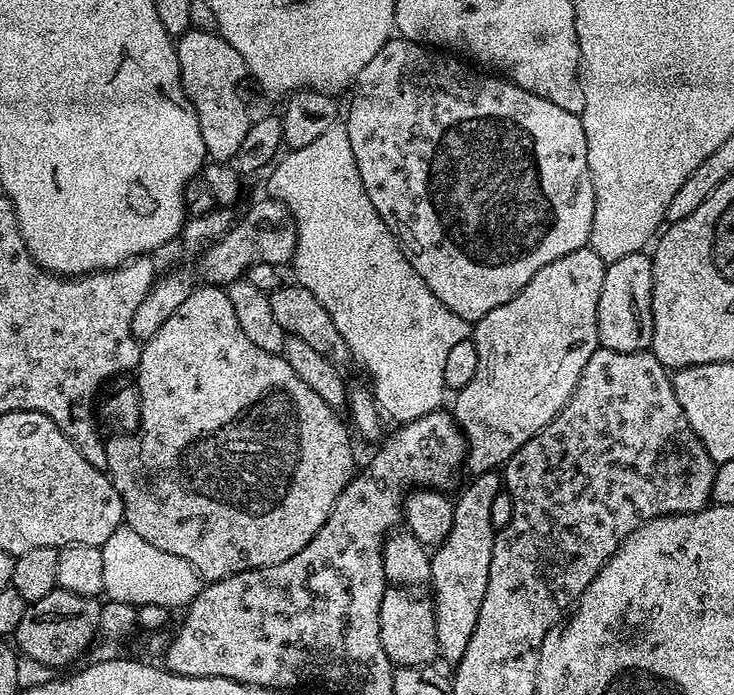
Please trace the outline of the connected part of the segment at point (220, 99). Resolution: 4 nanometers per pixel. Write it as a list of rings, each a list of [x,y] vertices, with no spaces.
[[[193,26],[176,41],[180,85],[188,95],[188,101],[198,114],[198,130],[202,130],[202,142],[207,159],[212,162],[230,162],[238,154],[238,145],[246,138],[250,123],[248,108],[240,97],[236,83],[245,79],[246,69],[242,54],[220,37],[219,32]]]

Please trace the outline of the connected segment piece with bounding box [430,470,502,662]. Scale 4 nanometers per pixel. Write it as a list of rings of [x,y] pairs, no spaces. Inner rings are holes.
[[[493,470],[473,475],[471,479],[461,490],[460,497],[455,497],[452,505],[454,526],[450,526],[450,534],[446,534],[446,538],[431,553],[430,588],[436,591],[431,601],[441,661],[458,661],[466,652],[470,634],[474,634],[474,626],[482,610],[482,598],[486,598],[486,582],[490,582],[490,558],[494,558],[497,529],[490,522],[490,510],[494,494],[502,490],[502,476],[499,471]]]

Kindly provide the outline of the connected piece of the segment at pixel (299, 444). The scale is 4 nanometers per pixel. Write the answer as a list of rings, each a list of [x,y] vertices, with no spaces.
[[[197,286],[193,288],[190,298],[186,298],[186,302],[182,302],[182,306],[178,306],[178,310],[174,310],[174,314],[170,314],[170,318],[166,318],[166,323],[162,325],[162,330],[158,330],[158,334],[154,334],[154,338],[150,338],[141,347],[140,362],[134,372],[134,379],[139,384],[144,384],[144,433],[136,440],[127,440],[126,442],[114,442],[112,448],[104,448],[106,450],[107,474],[109,480],[112,481],[114,490],[118,490],[118,494],[122,498],[122,506],[124,507],[124,524],[130,530],[134,530],[134,534],[138,534],[142,538],[146,538],[146,542],[150,542],[150,546],[158,546],[158,550],[166,550],[166,554],[178,554],[178,558],[186,558],[186,562],[190,562],[190,566],[194,566],[194,570],[200,576],[201,581],[211,582],[221,580],[230,574],[238,574],[247,568],[265,568],[266,566],[274,566],[278,562],[286,562],[286,558],[294,558],[294,554],[298,554],[298,550],[302,550],[302,546],[306,546],[306,542],[310,542],[310,538],[314,538],[314,534],[318,534],[318,530],[322,530],[322,526],[330,518],[330,510],[334,510],[334,502],[338,502],[338,494],[342,494],[342,490],[346,490],[346,486],[354,473],[357,471],[358,463],[352,457],[352,440],[348,437],[350,428],[347,423],[344,424],[339,420],[337,409],[326,406],[326,402],[322,402],[317,391],[310,390],[310,386],[306,386],[306,382],[302,382],[302,378],[298,378],[298,374],[294,374],[290,362],[286,362],[283,355],[267,352],[258,346],[254,346],[254,342],[250,342],[250,338],[246,338],[246,333],[242,331],[242,326],[238,326],[238,318],[234,315],[234,306],[230,306],[230,298],[227,291],[220,286]]]

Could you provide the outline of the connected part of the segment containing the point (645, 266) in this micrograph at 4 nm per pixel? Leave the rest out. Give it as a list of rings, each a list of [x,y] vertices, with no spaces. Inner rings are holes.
[[[647,251],[626,254],[626,258],[611,261],[602,278],[602,294],[598,294],[598,338],[601,348],[618,350],[622,354],[647,352],[652,348],[656,322],[652,314],[654,291],[654,260]]]

